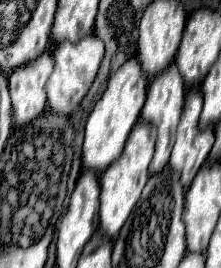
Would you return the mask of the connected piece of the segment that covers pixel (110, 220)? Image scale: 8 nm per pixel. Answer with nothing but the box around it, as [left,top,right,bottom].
[100,122,156,238]

